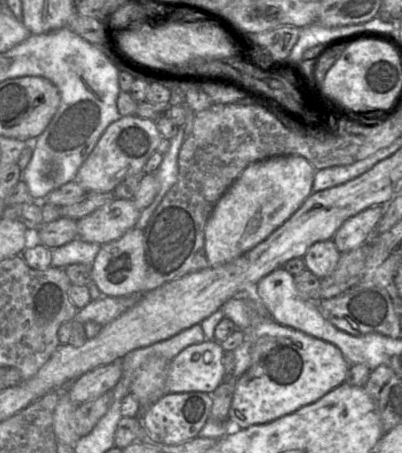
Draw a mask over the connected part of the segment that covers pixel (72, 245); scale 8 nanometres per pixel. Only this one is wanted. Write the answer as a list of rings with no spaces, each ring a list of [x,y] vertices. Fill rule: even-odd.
[[[77,238],[61,247],[52,249],[51,266],[64,269],[71,264],[92,266],[101,245]]]

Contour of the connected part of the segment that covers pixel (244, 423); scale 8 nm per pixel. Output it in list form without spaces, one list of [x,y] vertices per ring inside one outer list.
[[[256,285],[246,286],[234,298],[244,300],[255,311],[251,330],[244,332],[245,336],[251,340],[251,364],[236,380],[234,396],[228,413],[230,421],[241,429],[246,429],[252,425],[269,423],[319,400],[334,388],[345,383],[350,364],[339,348],[329,342],[276,323],[259,303]]]

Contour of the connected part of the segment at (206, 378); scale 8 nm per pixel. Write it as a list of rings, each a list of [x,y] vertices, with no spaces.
[[[205,340],[200,344],[191,345],[182,350],[170,361],[165,384],[166,394],[185,392],[212,393],[224,380],[223,355],[224,350],[220,342],[216,340]]]

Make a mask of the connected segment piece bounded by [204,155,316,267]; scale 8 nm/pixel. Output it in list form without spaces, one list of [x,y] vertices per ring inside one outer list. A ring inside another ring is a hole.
[[[298,155],[275,156],[247,166],[216,203],[205,227],[208,267],[233,261],[289,219],[312,193],[316,169]]]

